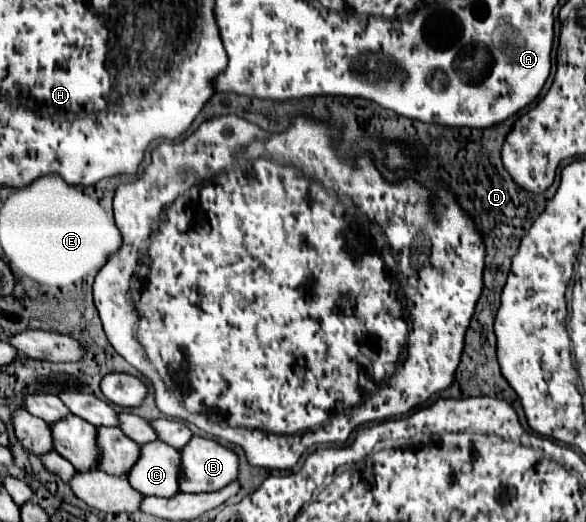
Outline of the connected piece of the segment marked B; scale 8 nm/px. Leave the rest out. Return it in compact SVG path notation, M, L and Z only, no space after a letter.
M193 436L191 442L181 450L181 492L215 492L235 482L239 476L239 458L233 450L221 446L215 440Z

